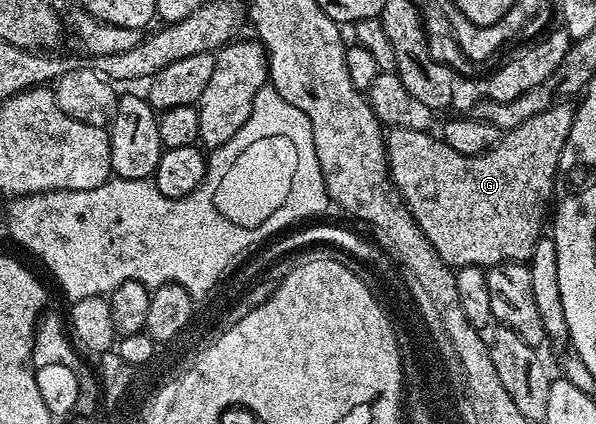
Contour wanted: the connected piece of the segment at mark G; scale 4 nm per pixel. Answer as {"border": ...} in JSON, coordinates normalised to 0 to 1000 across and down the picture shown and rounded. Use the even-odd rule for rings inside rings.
{"border":[[[936,241],[909,269],[896,269],[896,278],[876,288],[876,297],[844,314],[827,349],[800,368],[755,354],[743,328],[732,323],[730,330],[723,309],[659,300],[649,314],[651,403],[658,410],[658,432],[685,481],[721,580],[735,590],[753,627],[760,634],[802,627],[817,637],[829,623],[888,613],[909,554],[906,535],[913,528],[913,498],[918,491],[921,498],[930,472],[943,354],[965,276],[966,255],[958,243]]]}

